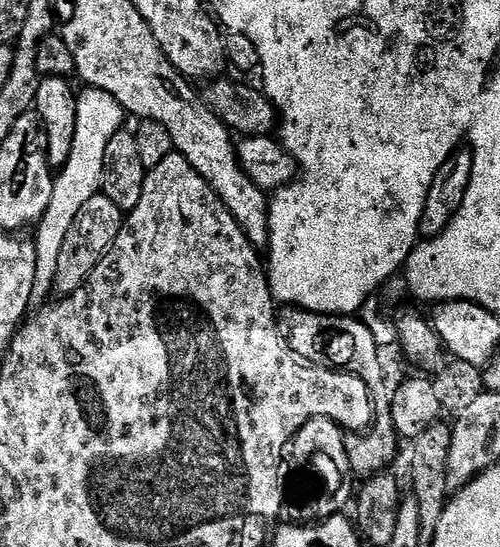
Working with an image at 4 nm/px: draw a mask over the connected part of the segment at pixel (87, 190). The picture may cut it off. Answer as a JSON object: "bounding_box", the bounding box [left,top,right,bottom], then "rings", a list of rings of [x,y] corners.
{"bounding_box":[31,87,127,309],"rings":[[[85,87],[77,97],[77,120],[75,121],[75,141],[71,145],[71,157],[56,172],[51,193],[51,205],[47,205],[47,213],[36,224],[35,242],[37,245],[37,264],[35,265],[35,285],[31,289],[31,304],[40,309],[50,302],[55,288],[55,269],[59,265],[59,249],[63,249],[63,241],[67,241],[67,233],[71,225],[75,225],[75,217],[79,217],[79,209],[91,201],[101,191],[101,180],[105,177],[105,154],[107,141],[122,130],[121,123],[127,119],[127,112],[111,97],[111,93],[103,93],[103,89]]]}

